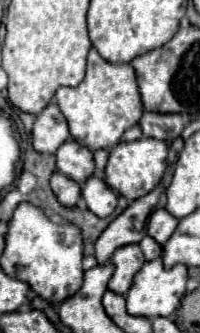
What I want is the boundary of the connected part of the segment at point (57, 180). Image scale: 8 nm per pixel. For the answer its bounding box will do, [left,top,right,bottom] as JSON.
[50,172,82,208]

